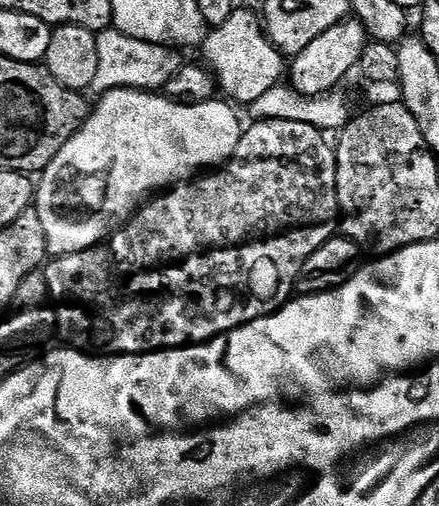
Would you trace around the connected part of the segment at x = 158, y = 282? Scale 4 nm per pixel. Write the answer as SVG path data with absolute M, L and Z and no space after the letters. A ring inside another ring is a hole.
M272 118L270 121L255 121L243 132L240 143L236 147L236 151L230 157L225 165L221 166L213 175L202 175L197 179L191 179L181 185L173 186L169 191L163 192L161 195L155 196L153 200L142 206L121 229L117 230L101 245L95 245L92 249L85 249L79 253L66 253L62 257L54 257L53 260L45 266L46 282L48 283L48 291L50 292L50 300L54 303L54 314L58 317L56 326L57 336L62 336L67 346L72 349L81 349L83 353L91 355L141 355L144 353L157 353L159 349L181 349L188 345L201 345L203 341L210 341L214 337L221 337L227 333L231 333L234 329L239 329L242 325L247 325L249 321L255 321L261 317L266 317L270 313L277 313L287 301L295 296L296 286L298 283L298 273L302 269L302 265L313 255L315 251L322 246L325 241L335 236L336 226L340 221L340 212L337 201L337 155L335 146L326 142L327 134L310 126L308 123L288 122L284 119Z

